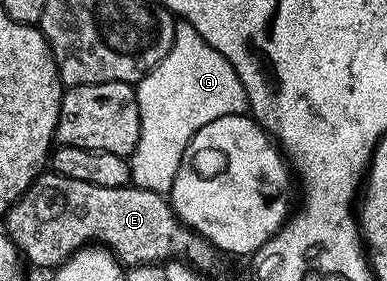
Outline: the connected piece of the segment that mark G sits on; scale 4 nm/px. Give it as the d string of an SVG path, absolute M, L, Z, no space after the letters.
M178 21L167 56L150 74L136 83L139 104L139 144L129 155L129 177L132 185L147 192L168 195L175 184L179 164L187 144L211 120L245 114L249 108L247 92L235 68L191 24Z

